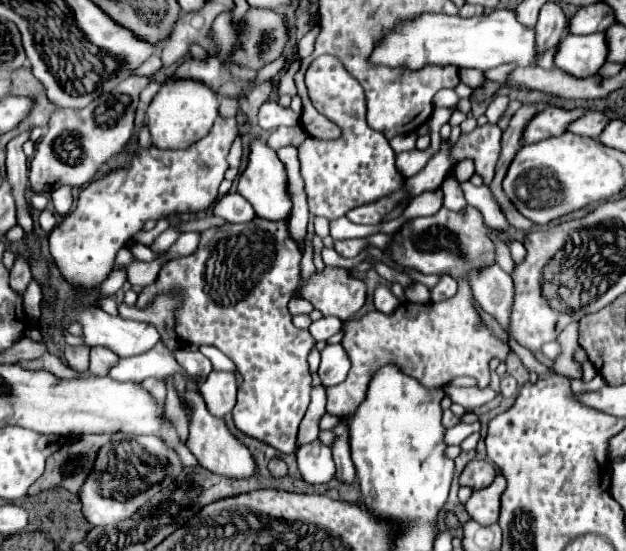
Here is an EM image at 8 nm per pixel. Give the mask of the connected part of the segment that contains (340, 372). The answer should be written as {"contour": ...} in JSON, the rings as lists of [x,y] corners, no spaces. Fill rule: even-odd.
{"contour":[[[340,344],[326,346],[322,350],[322,362],[320,362],[318,376],[326,388],[346,380],[348,370],[350,370],[350,360],[348,360],[348,356]]]}

